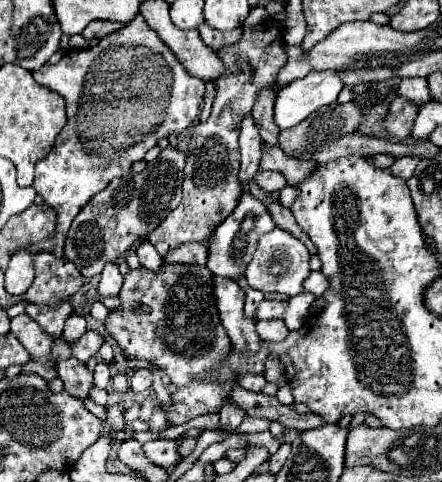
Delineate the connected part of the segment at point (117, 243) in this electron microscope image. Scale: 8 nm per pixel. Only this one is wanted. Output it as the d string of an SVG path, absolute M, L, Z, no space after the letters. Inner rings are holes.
M166 148L160 152L158 160L146 166L146 170L110 182L110 186L96 194L74 218L66 236L64 256L74 262L86 278L100 274L106 262L120 262L138 240L144 240L180 204L182 170L184 152Z

